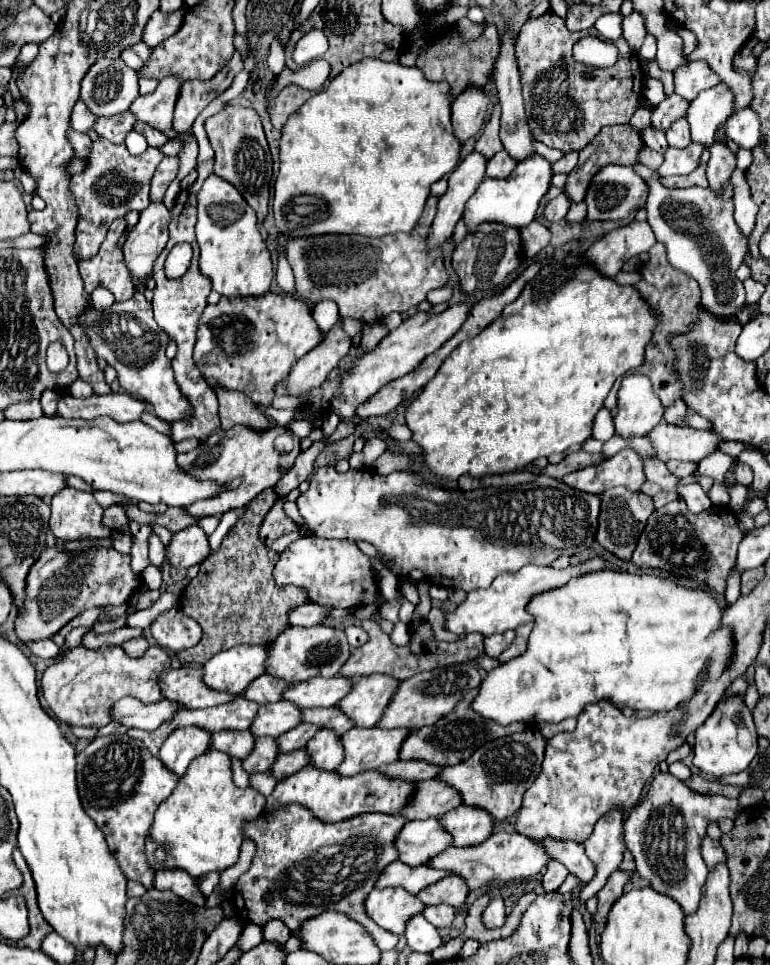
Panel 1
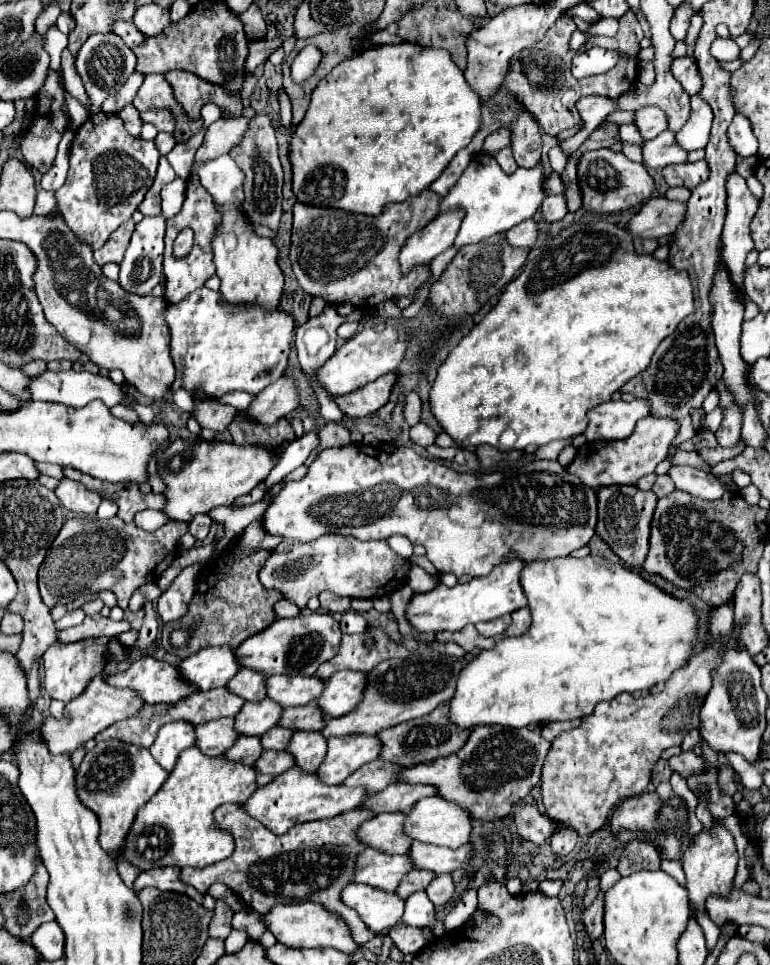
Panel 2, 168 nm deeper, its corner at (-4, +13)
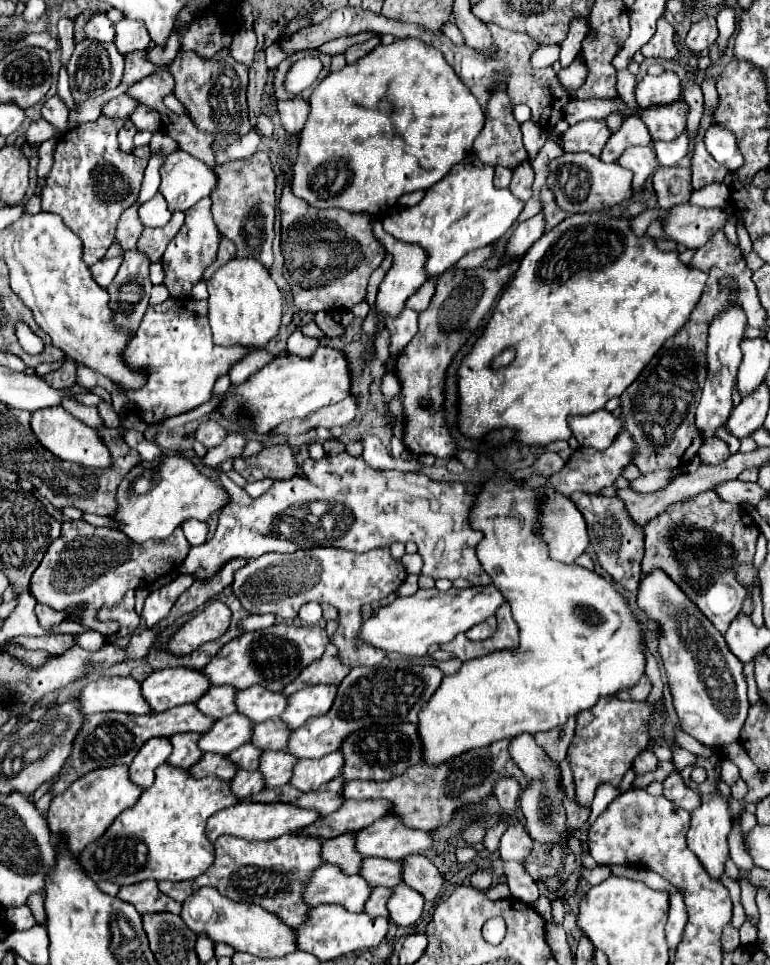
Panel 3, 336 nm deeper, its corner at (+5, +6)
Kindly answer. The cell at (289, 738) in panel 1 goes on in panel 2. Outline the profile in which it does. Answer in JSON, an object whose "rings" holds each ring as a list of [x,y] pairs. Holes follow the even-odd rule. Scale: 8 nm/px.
{"rings":[[[274,726],[262,736],[262,746],[264,750],[284,750],[286,742],[294,736],[296,730],[286,730],[284,726]]]}

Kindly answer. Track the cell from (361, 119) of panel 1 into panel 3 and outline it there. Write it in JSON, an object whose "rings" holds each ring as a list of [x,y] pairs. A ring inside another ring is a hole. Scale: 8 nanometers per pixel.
{"rings":[[[395,39],[391,45],[377,45],[371,53],[367,53],[359,61],[345,65],[341,71],[333,71],[311,93],[311,113],[309,113],[305,129],[301,131],[299,157],[297,157],[295,169],[293,169],[293,185],[291,185],[293,193],[299,199],[303,199],[309,205],[319,207],[319,209],[337,207],[337,209],[345,209],[349,213],[379,215],[385,209],[393,207],[401,195],[411,193],[411,191],[419,191],[419,189],[429,189],[437,181],[441,181],[451,171],[451,167],[455,163],[459,163],[465,157],[465,153],[471,151],[473,139],[479,135],[483,125],[485,125],[485,115],[483,115],[481,105],[473,97],[473,93],[463,85],[463,81],[457,77],[453,67],[445,61],[441,51],[431,49],[431,45],[425,45],[423,41],[417,41],[417,39]]]}

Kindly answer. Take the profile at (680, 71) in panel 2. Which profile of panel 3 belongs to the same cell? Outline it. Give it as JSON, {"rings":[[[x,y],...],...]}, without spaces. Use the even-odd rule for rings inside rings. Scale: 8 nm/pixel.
{"rings":[[[663,73],[659,77],[645,75],[635,89],[637,105],[649,107],[649,105],[667,105],[673,103],[681,93],[679,77],[675,73]]]}

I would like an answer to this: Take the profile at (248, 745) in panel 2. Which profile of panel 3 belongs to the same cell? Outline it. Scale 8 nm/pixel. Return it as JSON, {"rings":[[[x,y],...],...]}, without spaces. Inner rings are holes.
{"rings":[[[205,753],[191,769],[189,773],[197,779],[201,777],[219,777],[221,781],[229,781],[233,775],[235,775],[235,765],[223,757],[223,755],[217,755],[217,753]]]}

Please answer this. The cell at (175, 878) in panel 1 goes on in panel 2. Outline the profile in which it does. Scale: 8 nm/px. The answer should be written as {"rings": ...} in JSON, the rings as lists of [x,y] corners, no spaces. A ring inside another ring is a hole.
{"rings":[[[166,866],[166,868],[150,868],[146,872],[142,872],[136,882],[134,882],[134,890],[142,890],[146,886],[154,886],[158,890],[172,890],[172,892],[180,892],[180,894],[186,894],[190,898],[194,898],[196,902],[202,902],[204,894],[198,894],[198,890],[194,890],[194,886],[186,886],[186,882],[182,882],[178,878],[180,874],[180,868],[176,866]]]}

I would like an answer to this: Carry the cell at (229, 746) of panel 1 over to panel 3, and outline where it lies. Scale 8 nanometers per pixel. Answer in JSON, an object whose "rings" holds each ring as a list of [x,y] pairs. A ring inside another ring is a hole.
{"rings":[[[179,733],[173,735],[169,741],[173,745],[173,753],[169,755],[167,763],[173,767],[181,767],[181,769],[189,769],[197,759],[201,759],[201,751],[197,747],[201,733]]]}

